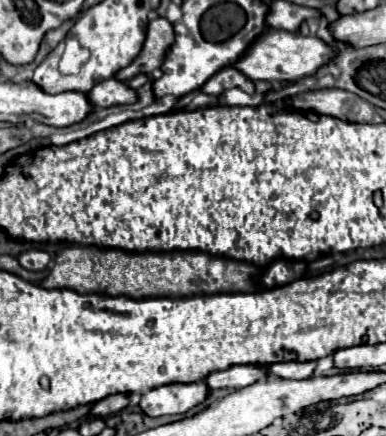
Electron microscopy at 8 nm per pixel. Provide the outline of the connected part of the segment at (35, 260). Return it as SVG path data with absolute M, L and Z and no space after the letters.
M29 249L29 251L21 253L21 255L17 255L19 265L25 267L25 269L29 269L29 271L41 271L41 269L45 269L47 263L49 263L49 259L51 259L49 253L41 251L41 249Z

